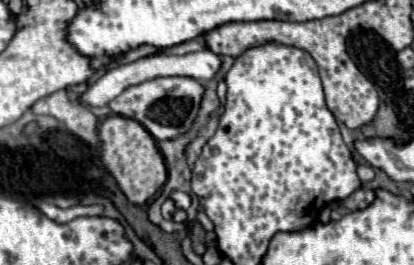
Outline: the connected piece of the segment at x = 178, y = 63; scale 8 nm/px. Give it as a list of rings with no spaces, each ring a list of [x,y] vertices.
[[[202,49],[202,51],[194,51],[194,53],[186,53],[186,55],[152,55],[152,57],[144,57],[138,61],[126,63],[126,65],[118,65],[112,71],[106,71],[100,79],[96,77],[94,81],[90,81],[88,89],[78,97],[78,103],[90,105],[90,107],[104,107],[114,97],[118,97],[126,87],[148,81],[148,79],[166,77],[166,75],[192,77],[192,79],[198,79],[200,83],[204,83],[204,81],[212,79],[218,69],[220,69],[220,57],[216,53],[212,53],[210,49]]]

